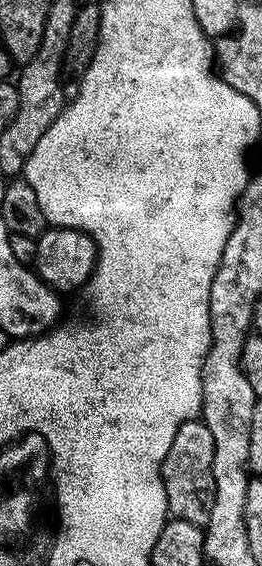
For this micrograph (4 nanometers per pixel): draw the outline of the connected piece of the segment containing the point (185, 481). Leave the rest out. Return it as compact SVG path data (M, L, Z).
M204 420L188 421L175 431L175 440L171 442L171 451L167 451L167 459L161 464L161 482L167 495L169 512L176 520L206 526L211 519L211 507L215 503L215 479L213 464L215 463L215 439L211 439L211 431Z

